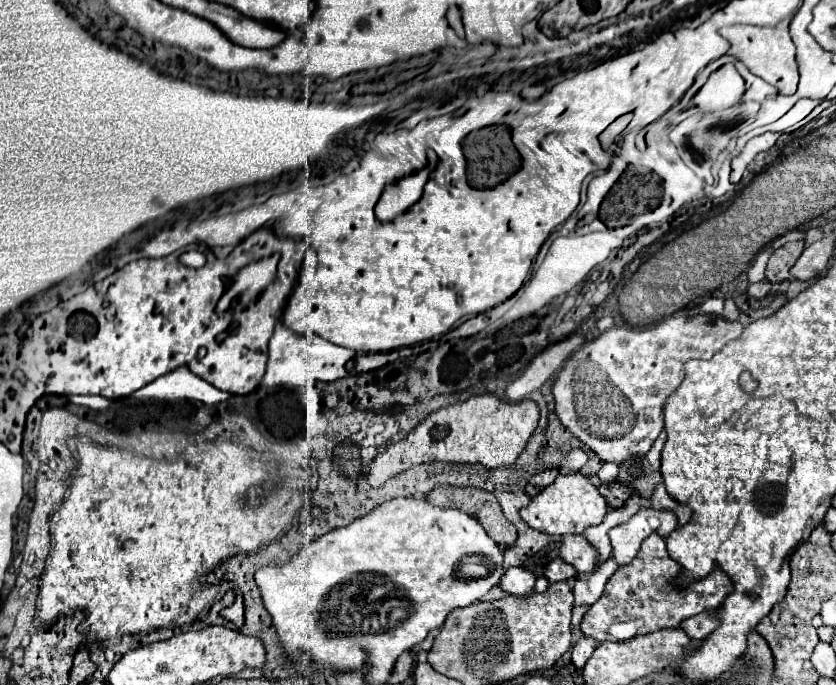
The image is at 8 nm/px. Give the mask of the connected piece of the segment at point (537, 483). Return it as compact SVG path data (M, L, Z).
M548 469L548 471L536 473L536 475L528 481L526 493L528 493L530 497L534 497L536 493L540 493L540 489L544 489L546 485L550 485L550 483L556 479L556 475L558 475L558 469L556 469L556 471L554 471L554 469Z

